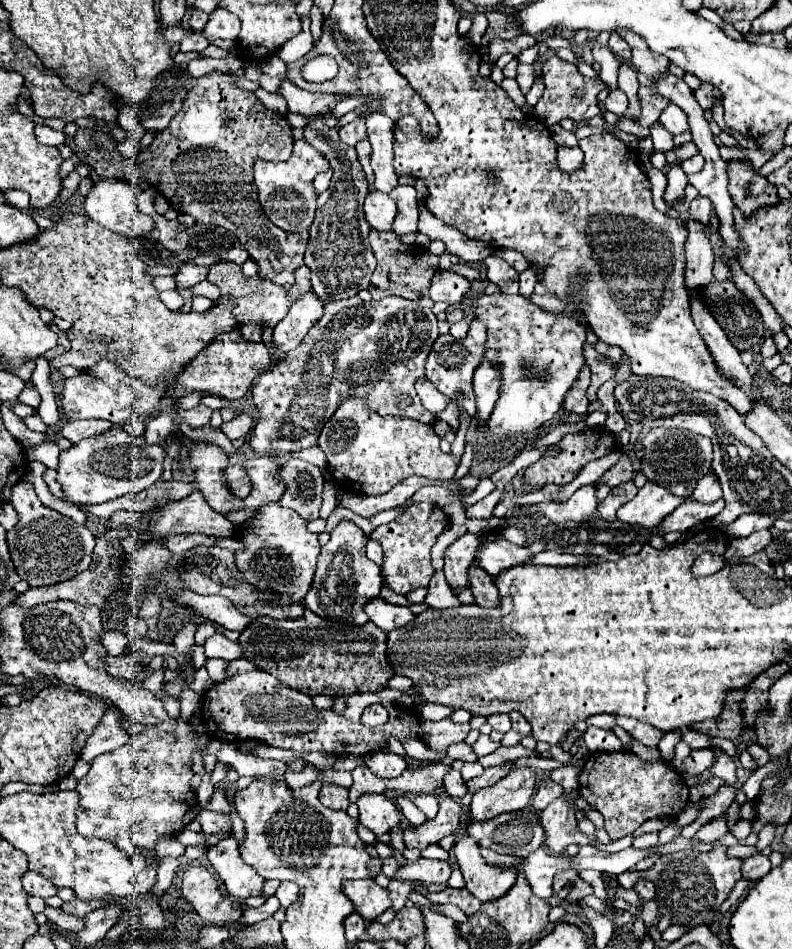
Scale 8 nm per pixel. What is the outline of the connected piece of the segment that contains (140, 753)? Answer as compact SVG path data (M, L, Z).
M178 719L174 735L158 727L146 725L142 733L132 737L126 745L92 759L92 769L76 785L76 791L80 795L76 809L76 829L80 831L80 835L106 839L116 847L120 847L122 851L126 851L130 857L146 855L146 857L154 857L154 863L158 863L154 849L156 841L162 835L178 835L202 811L190 787L190 779L194 775L190 769L190 757L196 747L206 747L206 743L208 737L198 737L196 733L190 731L188 723Z

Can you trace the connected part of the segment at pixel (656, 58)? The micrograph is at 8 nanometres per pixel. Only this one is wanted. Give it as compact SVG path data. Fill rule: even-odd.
M618 31L628 45L632 47L632 65L638 73L644 73L648 79L656 79L668 71L668 59L664 55L656 55L640 35L632 35L632 31Z

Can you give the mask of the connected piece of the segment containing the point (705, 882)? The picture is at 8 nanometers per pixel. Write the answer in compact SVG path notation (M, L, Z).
M716 847L710 853L698 853L692 849L678 851L672 855L662 855L650 869L644 871L626 871L616 877L618 885L632 889L634 883L642 877L652 879L656 883L660 913L668 917L672 923L680 925L700 925L718 911L718 907L728 899L732 887L740 879L742 859L726 857L726 847Z

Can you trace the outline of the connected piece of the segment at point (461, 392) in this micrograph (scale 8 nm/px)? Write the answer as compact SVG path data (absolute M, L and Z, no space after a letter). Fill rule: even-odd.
M472 319L466 339L458 341L451 335L442 335L436 339L428 359L426 359L426 377L440 389L442 395L446 395L450 401L456 401L460 411L468 415L476 415L476 399L472 391L472 375L476 367L482 361L482 355L486 351L486 327L480 319Z

